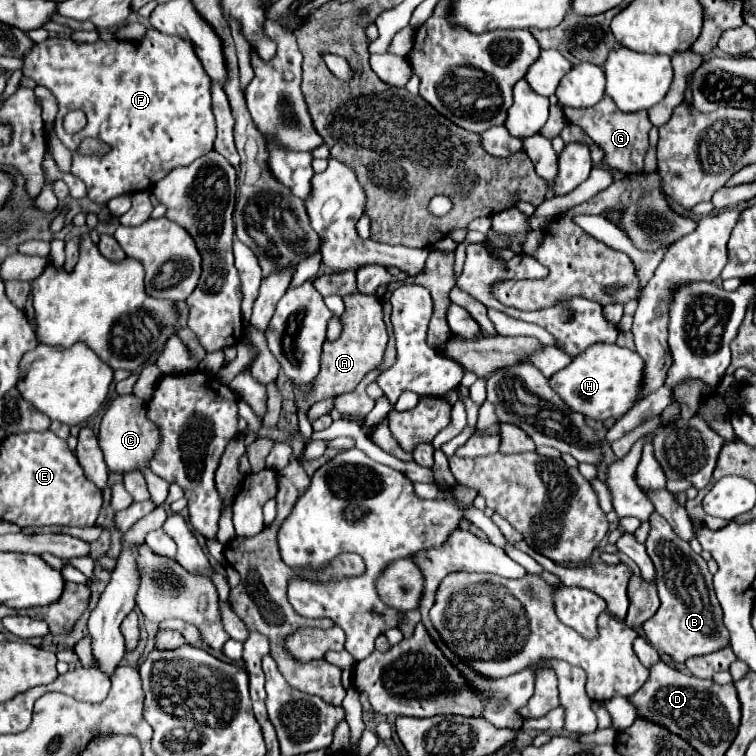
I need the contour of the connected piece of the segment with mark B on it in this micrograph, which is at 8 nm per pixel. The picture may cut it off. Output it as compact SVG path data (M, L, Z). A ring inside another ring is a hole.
M656 512L648 522L650 532L644 546L656 566L656 586L662 604L654 618L642 626L646 640L676 662L686 662L692 656L704 656L728 646L728 630L722 622L722 608L716 598L706 560L694 554L690 544L672 532L668 522L656 522Z

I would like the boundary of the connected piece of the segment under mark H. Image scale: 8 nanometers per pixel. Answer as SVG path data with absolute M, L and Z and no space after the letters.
M592 344L550 378L550 388L560 394L570 410L580 412L590 420L604 420L610 416L620 418L638 400L642 368L644 360L628 348L616 344Z

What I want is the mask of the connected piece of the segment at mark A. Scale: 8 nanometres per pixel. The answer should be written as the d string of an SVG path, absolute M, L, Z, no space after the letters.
M350 294L344 296L344 312L340 316L342 320L342 334L334 342L324 342L322 346L322 366L320 374L316 376L316 386L312 390L312 396L308 400L302 398L300 390L296 392L296 406L300 410L308 410L314 402L324 400L328 396L340 396L346 392L352 392L358 382L372 370L376 370L384 360L384 350L388 342L388 332L382 320L382 304L378 298L368 298L364 294Z

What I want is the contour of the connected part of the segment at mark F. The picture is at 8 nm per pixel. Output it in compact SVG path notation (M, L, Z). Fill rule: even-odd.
M148 28L144 38L136 42L98 40L94 44L76 44L72 38L48 38L36 44L24 56L22 72L54 94L58 102L54 132L72 152L72 174L86 184L88 198L96 204L108 204L108 200L116 196L150 190L168 174L168 170L174 170L176 166L188 166L214 148L216 118L212 114L212 82L200 64L192 42L184 38L168 36L154 28ZM68 110L82 110L88 118L88 124L78 134L68 134L62 128L62 118ZM84 138L102 140L110 146L110 152L102 156L80 154L78 146Z

